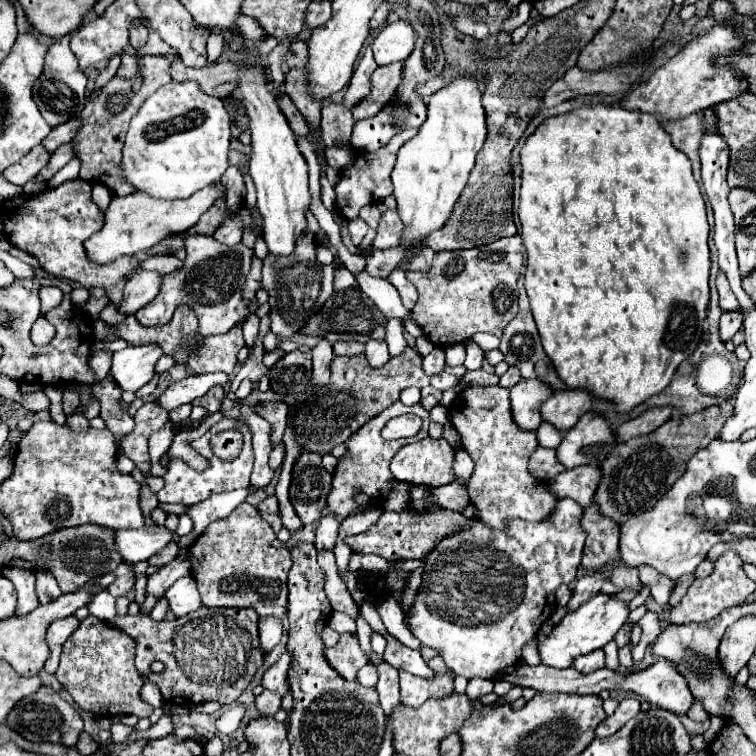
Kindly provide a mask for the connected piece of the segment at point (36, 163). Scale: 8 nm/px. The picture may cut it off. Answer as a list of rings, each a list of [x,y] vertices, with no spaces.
[[[39,144],[39,146],[31,148],[31,152],[27,152],[23,156],[23,160],[19,160],[11,168],[7,168],[3,172],[3,176],[13,184],[23,186],[41,172],[41,168],[47,164],[49,158],[51,158],[51,152],[47,152],[47,148],[43,148],[43,144]]]

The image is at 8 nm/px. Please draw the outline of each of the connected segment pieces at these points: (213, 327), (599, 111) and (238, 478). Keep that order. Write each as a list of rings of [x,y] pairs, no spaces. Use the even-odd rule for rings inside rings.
[[[191,234],[185,238],[185,250],[187,258],[183,260],[183,268],[165,274],[163,288],[157,298],[151,300],[151,304],[143,306],[139,312],[135,312],[135,318],[143,326],[161,326],[167,324],[179,304],[187,304],[195,310],[199,318],[199,334],[223,334],[231,330],[237,322],[241,322],[247,314],[255,312],[259,308],[257,300],[245,300],[243,298],[243,286],[247,280],[247,274],[251,270],[253,262],[253,248],[245,246],[243,242],[235,246],[227,246],[213,236],[207,234]]]
[[[585,104],[573,112],[559,114],[541,122],[541,126],[525,140],[521,148],[521,202],[519,202],[519,220],[521,236],[527,248],[527,272],[525,272],[525,290],[531,302],[533,318],[539,328],[541,344],[547,356],[551,358],[559,378],[567,382],[569,388],[589,388],[591,394],[599,398],[613,400],[619,412],[629,412],[643,400],[665,390],[675,374],[675,368],[691,356],[701,338],[701,326],[693,336],[671,336],[669,334],[669,316],[673,304],[693,306],[699,318],[699,324],[705,318],[705,308],[709,304],[709,224],[705,216],[705,202],[699,192],[699,184],[693,178],[689,158],[677,150],[671,142],[671,136],[663,130],[655,116],[641,112],[631,112],[617,104]]]
[[[223,418],[219,424],[211,426],[203,436],[195,438],[189,442],[199,454],[203,454],[211,466],[205,470],[205,472],[195,472],[191,470],[183,460],[179,458],[171,458],[169,464],[167,464],[167,474],[165,474],[165,488],[161,492],[157,492],[157,498],[159,502],[175,502],[175,504],[183,504],[183,506],[191,506],[191,504],[197,504],[197,502],[203,502],[207,500],[211,494],[219,494],[219,492],[231,492],[231,490],[237,490],[237,488],[247,488],[249,486],[249,478],[251,478],[251,468],[253,468],[253,448],[251,448],[251,432],[247,426],[243,426],[241,422],[233,420],[233,418]],[[223,430],[239,430],[243,434],[243,448],[241,448],[241,454],[235,458],[235,460],[221,460],[213,454],[213,448],[211,448],[211,438]]]

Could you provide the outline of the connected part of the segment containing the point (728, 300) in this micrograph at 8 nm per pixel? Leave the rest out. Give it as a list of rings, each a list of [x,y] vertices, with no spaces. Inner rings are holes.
[[[719,272],[717,276],[717,290],[719,290],[719,306],[723,308],[723,312],[737,312],[737,308],[741,308],[723,272]]]

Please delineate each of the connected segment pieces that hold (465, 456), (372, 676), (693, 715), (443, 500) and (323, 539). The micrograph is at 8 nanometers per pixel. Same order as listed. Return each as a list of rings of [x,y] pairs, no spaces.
[[[457,450],[457,452],[455,452],[455,462],[453,462],[453,472],[459,476],[457,480],[471,478],[473,468],[475,468],[475,462],[473,462],[473,458],[469,456],[469,452],[467,452],[467,450]]]
[[[363,666],[357,674],[357,680],[363,684],[363,686],[375,686],[377,684],[377,670],[371,668],[371,666]]]
[[[694,700],[693,704],[688,712],[688,717],[696,722],[710,721],[710,715],[704,710],[702,704]]]
[[[451,482],[451,484],[439,486],[439,488],[431,488],[431,494],[433,494],[433,502],[439,504],[441,508],[463,512],[465,506],[469,506],[465,482]]]
[[[327,514],[319,520],[319,528],[317,528],[317,538],[315,538],[315,548],[317,552],[333,552],[335,542],[339,536],[339,522],[335,516]]]

